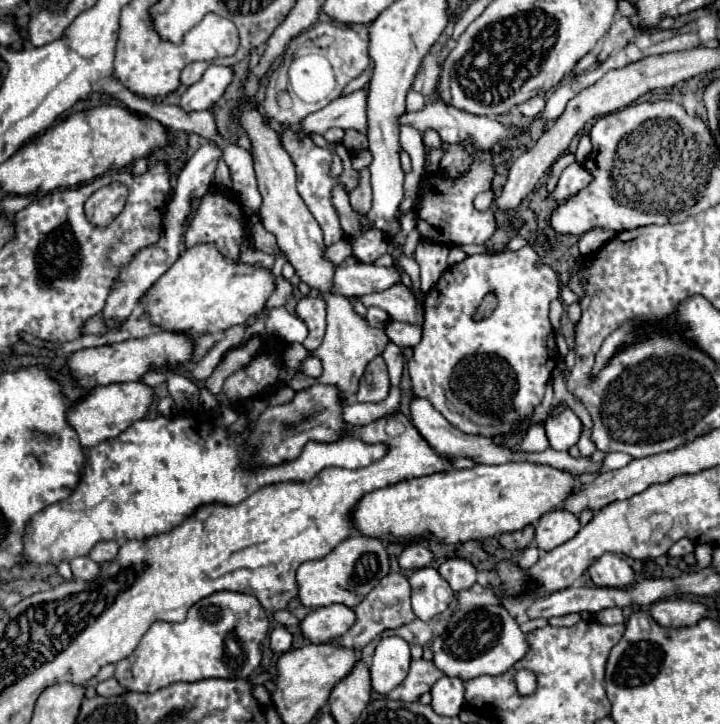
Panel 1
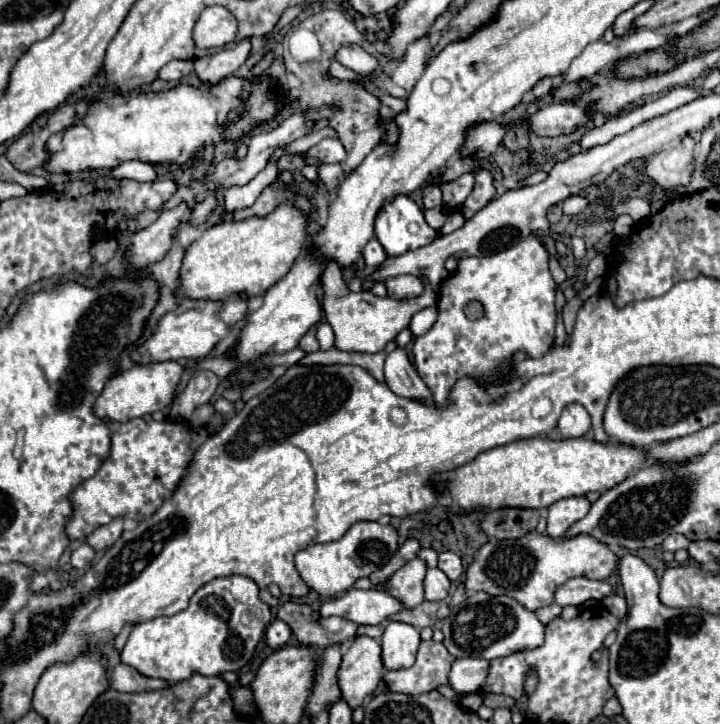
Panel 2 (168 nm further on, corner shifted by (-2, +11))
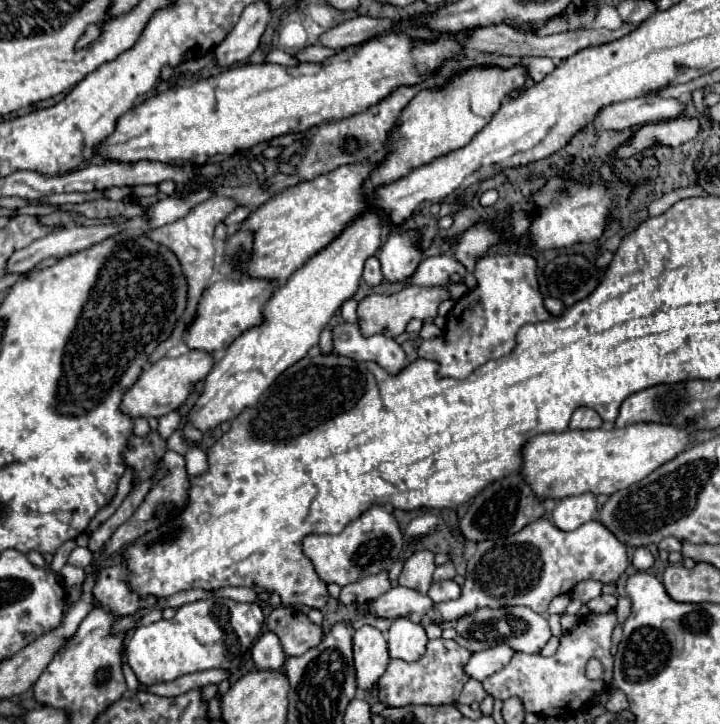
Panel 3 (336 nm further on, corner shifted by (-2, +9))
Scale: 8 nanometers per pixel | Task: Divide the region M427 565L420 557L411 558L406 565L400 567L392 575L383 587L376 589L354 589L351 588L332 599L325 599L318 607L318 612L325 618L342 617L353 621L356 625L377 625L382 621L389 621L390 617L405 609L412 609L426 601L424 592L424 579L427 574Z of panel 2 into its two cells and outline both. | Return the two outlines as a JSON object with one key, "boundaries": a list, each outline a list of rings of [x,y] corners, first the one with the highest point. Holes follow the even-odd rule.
{"boundaries":[[[[420,557],[411,558],[406,565],[400,567],[392,575],[384,588],[391,595],[401,600],[405,609],[412,609],[426,601],[424,592],[424,579],[427,574],[427,565]]],[[[384,587],[376,589],[351,588],[332,599],[325,599],[318,612],[325,618],[342,617],[356,625],[377,625],[403,610],[400,599]]]]}

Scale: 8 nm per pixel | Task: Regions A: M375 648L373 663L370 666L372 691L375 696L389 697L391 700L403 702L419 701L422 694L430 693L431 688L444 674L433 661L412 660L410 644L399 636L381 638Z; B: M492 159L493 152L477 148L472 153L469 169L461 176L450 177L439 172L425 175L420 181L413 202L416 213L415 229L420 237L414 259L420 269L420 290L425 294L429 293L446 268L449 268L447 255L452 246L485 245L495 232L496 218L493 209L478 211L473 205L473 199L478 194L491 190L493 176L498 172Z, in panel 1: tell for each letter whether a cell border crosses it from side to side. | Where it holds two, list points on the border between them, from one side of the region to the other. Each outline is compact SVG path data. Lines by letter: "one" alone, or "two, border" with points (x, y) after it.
A: two, border (412, 660), (409, 663), (408, 672), (404, 678), (386, 696)
B: two, border (420, 241), (429, 239), (436, 243), (442, 243), (449, 248)

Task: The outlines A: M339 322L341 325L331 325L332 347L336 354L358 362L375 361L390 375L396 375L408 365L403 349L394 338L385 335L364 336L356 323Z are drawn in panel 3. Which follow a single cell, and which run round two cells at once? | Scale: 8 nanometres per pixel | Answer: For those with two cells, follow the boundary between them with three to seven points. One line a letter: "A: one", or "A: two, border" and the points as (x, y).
A: one

